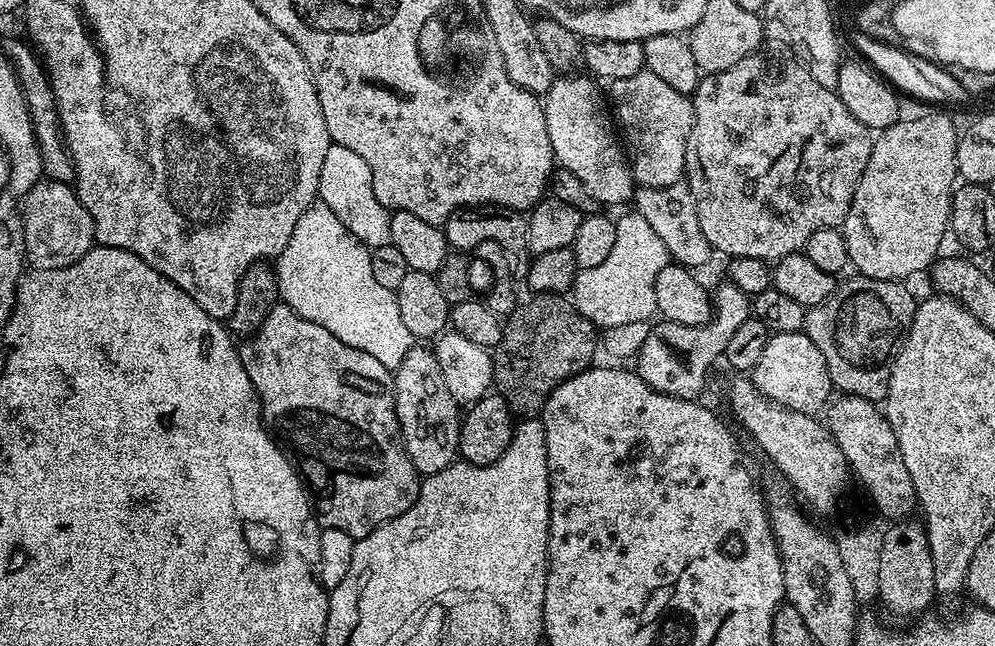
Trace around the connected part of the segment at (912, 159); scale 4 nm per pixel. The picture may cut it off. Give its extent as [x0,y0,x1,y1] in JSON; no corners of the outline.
[842,112,958,282]

